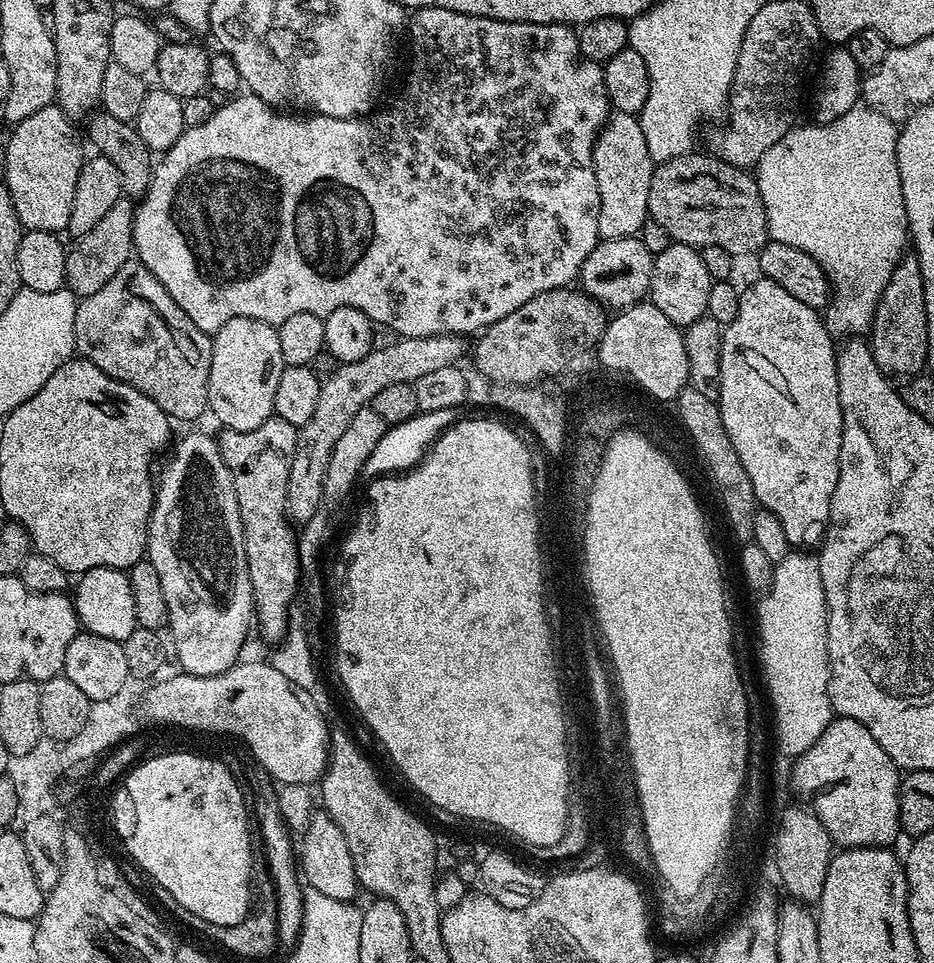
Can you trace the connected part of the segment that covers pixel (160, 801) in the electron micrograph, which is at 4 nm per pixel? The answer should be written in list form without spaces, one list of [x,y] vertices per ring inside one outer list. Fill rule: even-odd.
[[[164,752],[161,756],[149,755],[147,758],[140,760],[139,763],[131,769],[127,775],[126,786],[136,796],[136,810],[139,812],[139,825],[136,827],[136,841],[126,845],[126,852],[129,852],[131,859],[136,867],[144,872],[149,881],[152,880],[160,888],[165,888],[186,911],[192,916],[197,916],[200,920],[205,920],[208,924],[213,924],[213,929],[219,930],[229,928],[242,918],[246,918],[249,906],[248,883],[250,882],[250,843],[248,833],[248,818],[250,808],[244,805],[244,792],[240,789],[241,781],[232,776],[227,767],[219,758],[208,756],[195,756],[192,752]]]

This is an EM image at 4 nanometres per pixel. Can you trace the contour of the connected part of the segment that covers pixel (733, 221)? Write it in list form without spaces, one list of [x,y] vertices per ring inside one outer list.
[[[699,150],[670,158],[653,167],[648,194],[648,215],[651,220],[658,222],[658,226],[662,226],[662,230],[666,230],[669,241],[691,244],[697,250],[717,244],[734,258],[759,253],[770,239],[766,210],[762,206],[762,194],[756,185],[755,175],[751,171],[726,163],[719,155],[707,156]]]

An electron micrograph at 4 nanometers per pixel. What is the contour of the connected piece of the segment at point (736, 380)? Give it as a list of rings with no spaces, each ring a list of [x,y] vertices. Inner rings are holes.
[[[756,278],[756,281],[740,294],[738,318],[724,328],[724,337],[720,347],[720,413],[722,426],[726,426],[726,434],[730,434],[730,442],[734,442],[734,450],[738,450],[738,458],[742,458],[742,466],[746,466],[746,474],[750,474],[750,482],[754,486],[757,505],[763,511],[774,514],[778,522],[782,522],[782,530],[786,530],[789,545],[796,550],[812,550],[824,539],[830,518],[830,502],[834,494],[834,486],[838,486],[838,470],[840,469],[840,447],[842,446],[842,406],[838,398],[838,374],[836,373],[837,345],[832,344],[833,333],[829,332],[823,315],[817,309],[806,306],[806,302],[798,302],[787,290],[782,290],[778,282]]]

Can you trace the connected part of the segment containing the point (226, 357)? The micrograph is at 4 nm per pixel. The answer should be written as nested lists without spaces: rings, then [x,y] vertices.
[[[230,318],[212,336],[212,357],[210,358],[210,378],[208,379],[208,412],[216,415],[221,429],[258,430],[262,422],[271,420],[274,413],[274,394],[278,391],[278,378],[282,378],[285,368],[282,346],[273,325],[254,318]]]

